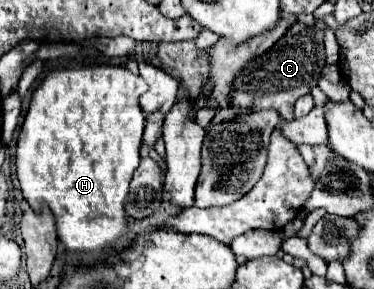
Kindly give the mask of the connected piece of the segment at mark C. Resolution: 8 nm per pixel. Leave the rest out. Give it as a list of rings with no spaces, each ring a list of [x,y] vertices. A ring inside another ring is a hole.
[[[297,22],[287,30],[287,34],[279,42],[273,44],[267,54],[247,62],[233,80],[229,92],[229,106],[235,112],[259,112],[273,108],[283,120],[293,120],[293,106],[297,98],[307,94],[317,84],[325,66],[321,26],[323,22],[317,22],[315,26],[305,26]]]

